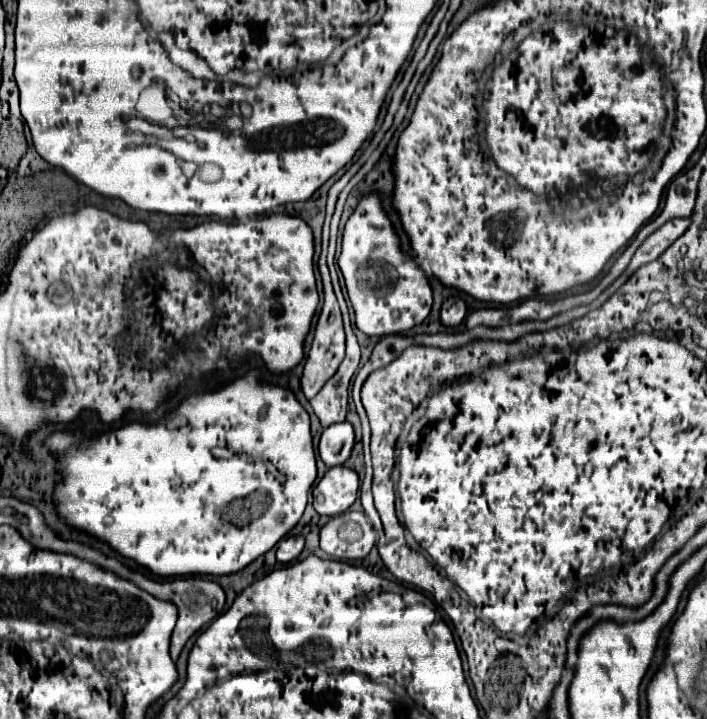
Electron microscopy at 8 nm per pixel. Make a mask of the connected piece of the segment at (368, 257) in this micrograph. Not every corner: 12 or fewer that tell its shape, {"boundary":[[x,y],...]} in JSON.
{"boundary":[[366,192],[338,258],[356,326],[402,334],[432,308],[420,262]]}

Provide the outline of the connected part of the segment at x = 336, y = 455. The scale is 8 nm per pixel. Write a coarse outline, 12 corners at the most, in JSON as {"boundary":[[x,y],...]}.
{"boundary":[[340,422],[324,430],[318,450],[332,468],[350,458],[354,428]]}

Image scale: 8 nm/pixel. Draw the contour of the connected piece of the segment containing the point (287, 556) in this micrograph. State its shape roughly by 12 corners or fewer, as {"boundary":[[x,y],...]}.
{"boundary":[[288,536],[278,544],[278,562],[288,564],[304,548],[302,536]]}

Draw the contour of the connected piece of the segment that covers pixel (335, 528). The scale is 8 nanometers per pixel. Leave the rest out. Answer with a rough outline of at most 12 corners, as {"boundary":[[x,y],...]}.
{"boundary":[[342,512],[320,530],[320,548],[362,560],[376,544],[364,512]]}

